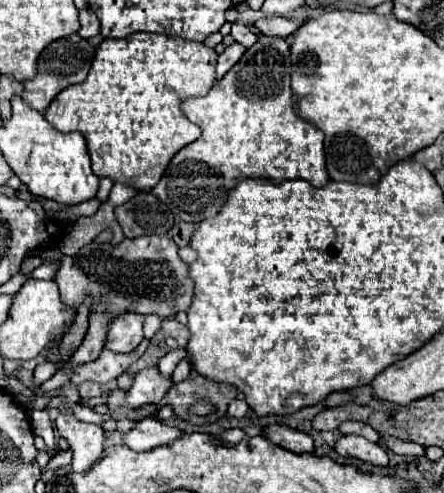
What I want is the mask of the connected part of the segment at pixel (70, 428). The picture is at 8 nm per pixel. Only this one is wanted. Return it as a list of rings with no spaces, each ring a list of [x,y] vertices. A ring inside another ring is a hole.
[[[58,414],[56,428],[72,450],[71,465],[74,472],[85,472],[102,456],[104,430],[98,424],[80,422],[72,414]]]

